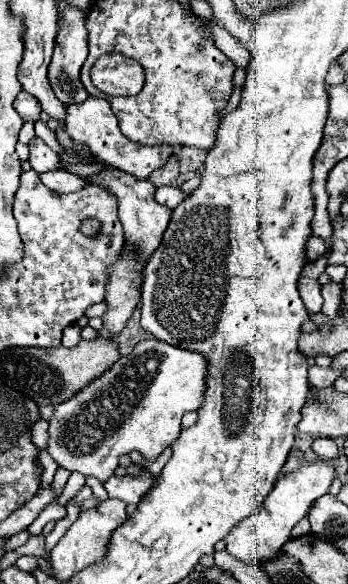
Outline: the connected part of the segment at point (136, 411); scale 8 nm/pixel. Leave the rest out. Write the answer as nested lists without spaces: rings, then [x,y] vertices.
[[[144,340],[144,342],[140,342],[140,344],[132,350],[130,356],[120,358],[104,376],[96,378],[92,384],[88,384],[88,388],[82,388],[76,396],[72,396],[72,400],[66,400],[64,404],[58,404],[58,406],[56,406],[56,412],[54,412],[54,418],[52,418],[52,422],[50,422],[50,430],[48,430],[48,432],[50,432],[48,454],[58,462],[58,466],[62,466],[62,468],[66,468],[66,470],[70,470],[70,472],[78,470],[78,472],[82,472],[84,476],[96,476],[96,478],[102,480],[102,482],[106,482],[106,480],[114,474],[114,470],[118,468],[118,456],[122,456],[122,454],[130,454],[130,452],[136,450],[136,452],[140,452],[144,458],[156,460],[156,458],[162,454],[162,450],[164,450],[170,442],[174,442],[174,440],[180,436],[180,420],[182,420],[182,416],[184,416],[186,412],[196,410],[196,408],[200,408],[200,406],[204,404],[206,378],[208,378],[208,360],[206,360],[204,354],[192,352],[192,350],[184,350],[184,348],[178,348],[178,346],[160,342],[160,340]]]

